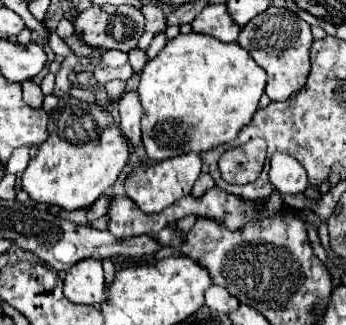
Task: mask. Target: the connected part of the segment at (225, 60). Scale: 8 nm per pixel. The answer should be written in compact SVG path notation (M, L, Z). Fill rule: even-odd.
M178 34L174 40L158 52L156 58L148 60L140 74L140 102L144 106L142 116L142 144L150 160L160 162L174 158L182 152L206 152L214 146L230 142L236 134L250 124L258 110L258 100L266 86L266 72L248 56L238 42L220 42L206 34Z

